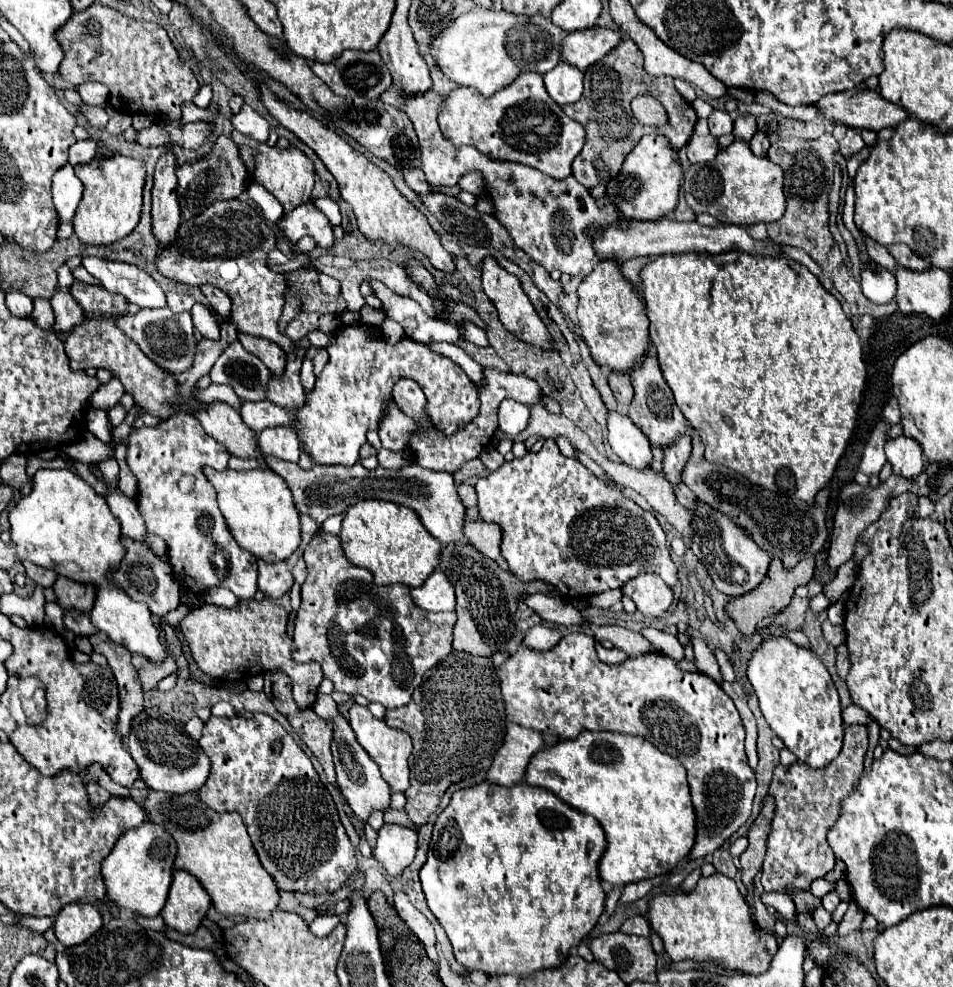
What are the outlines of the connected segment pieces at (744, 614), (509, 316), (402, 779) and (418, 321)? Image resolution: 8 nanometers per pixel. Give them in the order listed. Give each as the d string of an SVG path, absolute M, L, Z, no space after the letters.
M772 557L770 567L768 567L768 573L766 573L766 577L762 579L762 583L760 583L756 589L744 593L742 597L730 599L730 601L724 605L726 615L738 625L738 629L740 629L746 637L750 637L752 633L756 633L756 627L758 627L760 621L772 619L774 615L778 615L782 609L786 609L786 607L790 605L792 595L794 595L794 589L796 589L798 585L806 585L806 583L810 581L810 577L812 577L812 573L814 573L814 565L816 565L816 563L814 563L814 557L810 557L810 559L802 559L796 567L786 569L786 567L782 565L782 559L780 559L780 557Z
M486 257L484 263L482 263L482 287L484 287L484 293L490 297L490 301L494 303L494 307L498 309L498 317L502 321L502 325L520 341L524 343L530 343L530 345L536 345L540 349L546 349L546 351L552 351L554 349L554 341L546 329L546 325L542 323L542 319L538 317L534 305L530 303L528 295L522 291L520 287L520 281L510 275L508 271L504 271L498 261L494 257Z
M356 703L348 709L348 723L350 723L352 731L356 733L358 743L364 747L364 751L380 767L382 779L390 785L390 789L404 793L408 789L408 773L410 773L410 769L408 769L408 755L412 753L412 739L410 739L410 735L406 735L400 729L388 727L382 719L376 719L368 711L368 707L362 707L362 705L356 705Z
M370 281L370 283L374 287L374 295L384 303L386 315L398 321L404 327L406 335L410 335L414 341L418 343L448 341L454 345L460 343L460 331L456 325L436 317L428 317L414 299L396 295L380 281Z

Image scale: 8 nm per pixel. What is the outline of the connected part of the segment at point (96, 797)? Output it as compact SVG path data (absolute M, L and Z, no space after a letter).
M90 783L90 785L86 787L86 791L88 791L88 799L90 799L90 805L92 805L92 807L102 807L102 805L110 799L110 793L108 793L106 789L98 787L96 783Z

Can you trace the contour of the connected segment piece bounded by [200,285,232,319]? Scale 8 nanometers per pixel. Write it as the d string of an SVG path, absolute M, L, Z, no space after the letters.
M202 285L200 289L202 289L202 293L206 295L206 299L210 301L214 313L216 313L218 317L226 319L226 317L230 315L230 307L232 307L232 299L228 297L228 293L222 291L222 289L218 289L218 287L210 287L210 285Z

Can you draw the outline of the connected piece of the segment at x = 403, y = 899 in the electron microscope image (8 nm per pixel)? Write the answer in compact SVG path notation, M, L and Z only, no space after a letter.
M400 891L400 893L394 895L394 907L396 907L398 915L404 919L404 923L414 931L414 935L416 935L426 947L430 947L430 945L436 943L436 939L434 939L434 929L432 929L430 921L410 903L410 899L408 899L406 893Z

